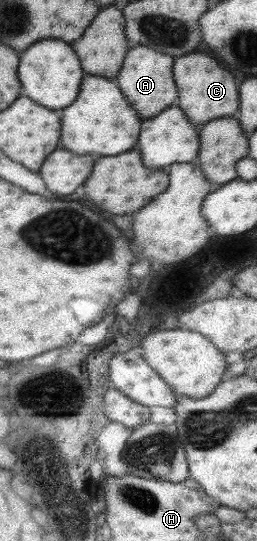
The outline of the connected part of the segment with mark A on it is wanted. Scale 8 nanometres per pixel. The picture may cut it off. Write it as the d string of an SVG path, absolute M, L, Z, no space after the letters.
M135 46L129 50L125 64L117 76L119 78L117 82L143 120L153 118L157 116L157 112L165 110L167 106L177 104L179 93L173 80L173 60L176 58L161 52L153 52L153 48L145 48L145 46Z

